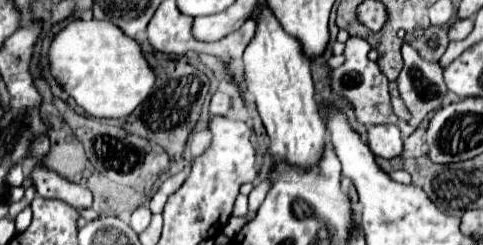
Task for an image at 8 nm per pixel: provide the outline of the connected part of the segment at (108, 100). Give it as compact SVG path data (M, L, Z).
M72 21L64 27L50 47L50 67L56 81L92 117L126 117L152 91L154 69L142 55L138 41L130 39L120 27L106 21Z

